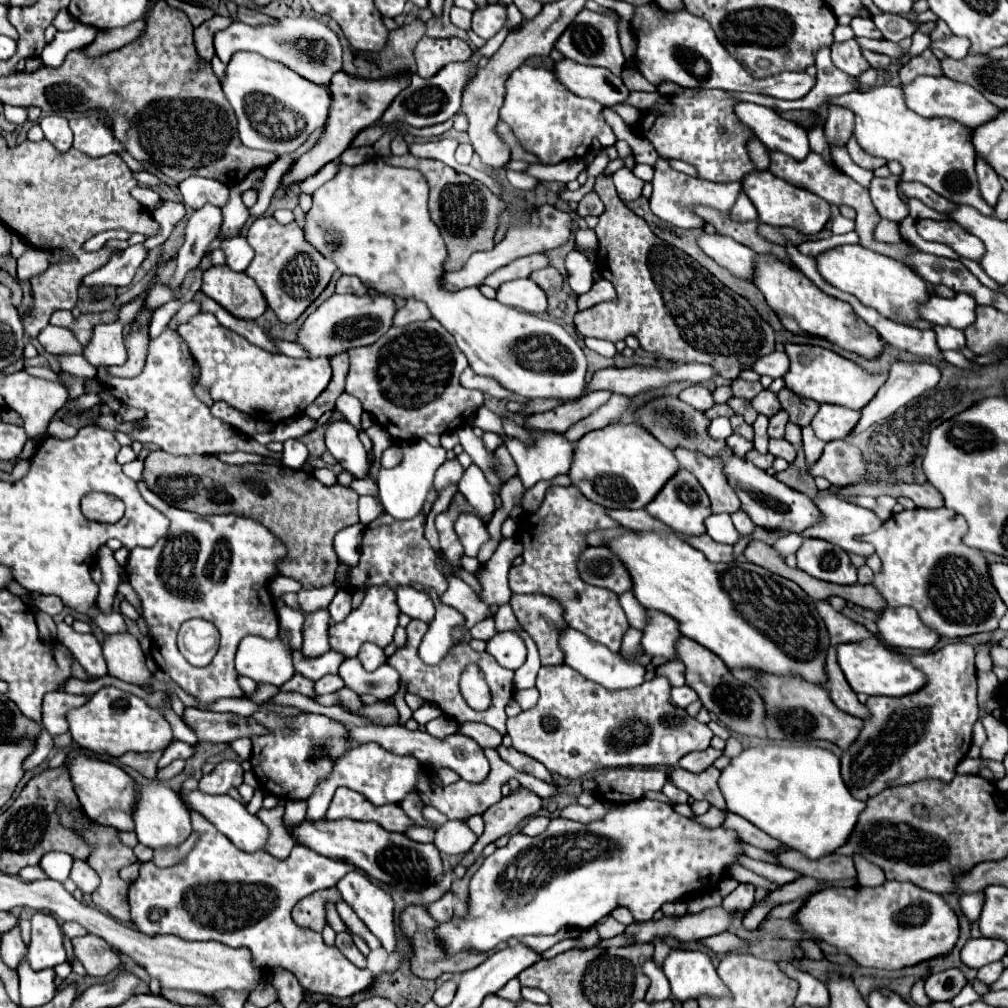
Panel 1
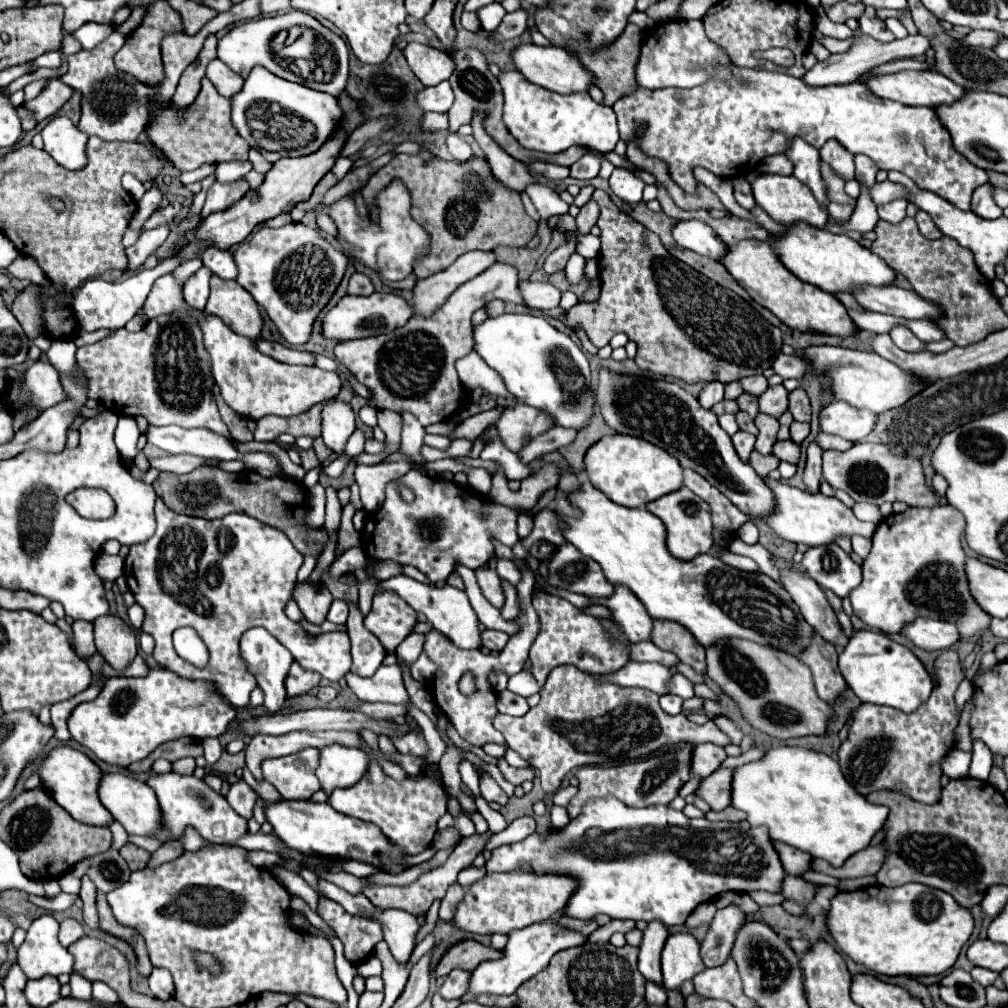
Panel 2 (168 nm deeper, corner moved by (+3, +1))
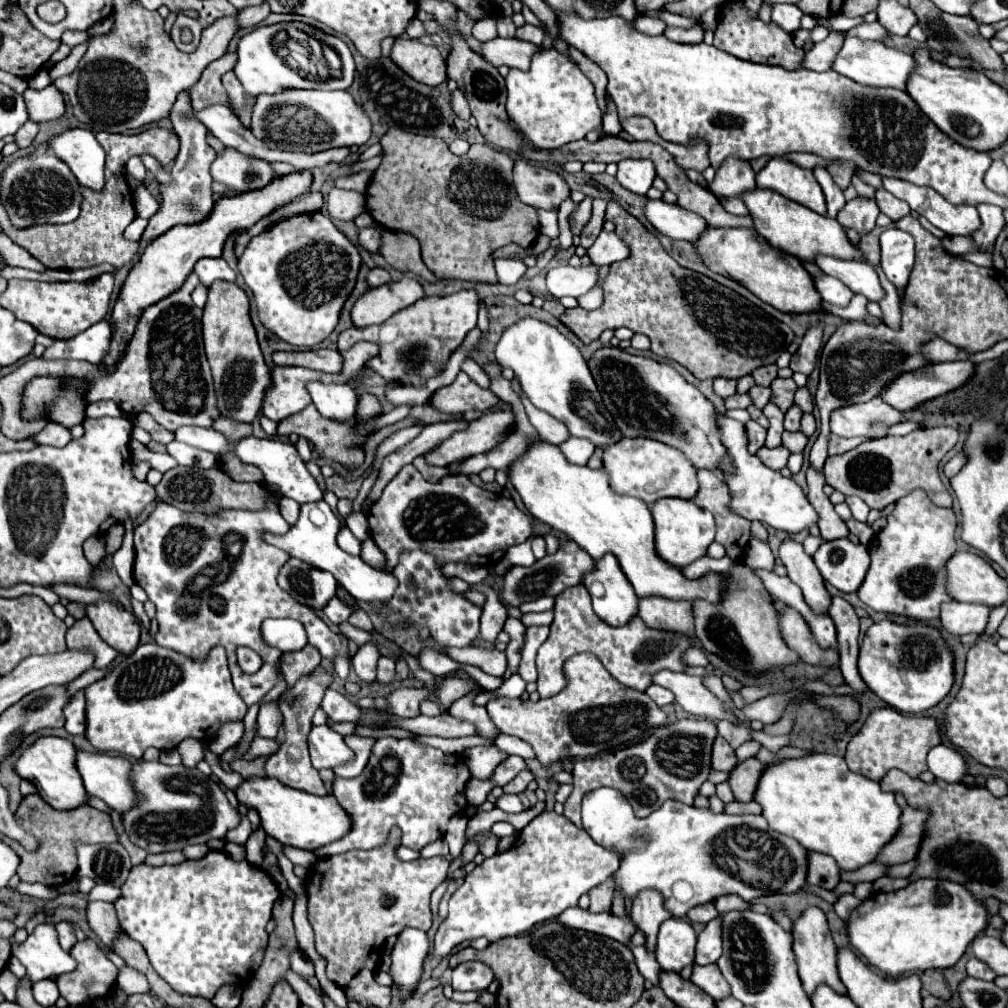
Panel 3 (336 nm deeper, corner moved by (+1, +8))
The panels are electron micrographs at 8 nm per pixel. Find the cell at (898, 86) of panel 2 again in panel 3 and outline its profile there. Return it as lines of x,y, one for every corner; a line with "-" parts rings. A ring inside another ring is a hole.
853,37
845,39
839,55
833,61
833,69
837,73
843,73
845,77
857,81
859,85
893,87
893,89
901,89
901,91
905,91
907,77
911,75
911,71
915,71
915,65
917,65
917,61
907,53
901,53
897,49
889,49
877,41
859,41

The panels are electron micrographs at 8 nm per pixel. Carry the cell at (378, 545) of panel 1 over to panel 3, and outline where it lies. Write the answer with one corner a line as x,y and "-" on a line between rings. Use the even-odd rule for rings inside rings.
405,465
395,479
387,483
381,499
371,507
371,537
387,555
387,567
393,569
407,549
423,549
431,553
439,565
469,563
495,567
511,545
527,541
531,535
553,531
559,541
567,535
529,517
513,499
473,485
465,475
447,475
437,483
429,483
413,465

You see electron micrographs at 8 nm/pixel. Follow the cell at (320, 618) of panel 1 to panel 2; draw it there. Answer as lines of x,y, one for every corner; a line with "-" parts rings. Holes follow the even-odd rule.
297,580
291,598
297,602
305,620
311,622
311,624
325,622
325,616
329,612
331,602
333,602
327,586
313,584
309,580

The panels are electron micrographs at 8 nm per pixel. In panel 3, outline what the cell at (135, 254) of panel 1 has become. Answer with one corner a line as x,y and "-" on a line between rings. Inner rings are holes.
185,89
173,109
171,109
171,123
173,123
173,129
175,133
179,135
179,141
181,141
181,149
179,149
179,155
171,167
171,175
175,179
173,185
161,185
161,195
163,195
163,201
161,201
161,209
149,219
149,225
143,233
143,241
153,241
157,239
159,235
163,235
165,231
169,231
173,225
189,225
189,223
197,223
197,221
203,221
211,207
213,207
213,191
211,191
211,173
209,173
209,167
211,163
215,161
217,153
213,147
207,145
205,137
207,137
207,127
203,127
201,121
195,121
195,117
191,119
185,119
181,117
183,113
193,113
191,109
191,97
189,97
189,89

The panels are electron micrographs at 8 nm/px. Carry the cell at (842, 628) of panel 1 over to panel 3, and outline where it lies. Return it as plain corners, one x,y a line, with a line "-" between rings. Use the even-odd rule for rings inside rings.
785,541
779,549
779,559
787,567
787,577
791,577
791,581
801,587
807,605
811,605
815,613
827,613
831,605
831,595
825,589
823,577
819,569
815,569
813,559
803,551
803,545
795,541

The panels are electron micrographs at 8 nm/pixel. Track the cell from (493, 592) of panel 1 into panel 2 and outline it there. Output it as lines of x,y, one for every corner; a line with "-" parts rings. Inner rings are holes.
503,582
503,588
505,588
505,606
501,610
501,614
507,618
507,620
515,620
519,614
521,614
521,606
519,606
519,596
517,596
517,590
515,586
511,586
509,582

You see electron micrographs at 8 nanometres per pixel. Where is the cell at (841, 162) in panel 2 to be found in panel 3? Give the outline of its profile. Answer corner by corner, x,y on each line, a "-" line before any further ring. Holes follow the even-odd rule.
831,161
829,167
827,167
827,171
831,173
833,181
835,181
841,189
845,189
845,187
851,183
851,175
853,175
853,171
855,171
855,165
851,165
851,161

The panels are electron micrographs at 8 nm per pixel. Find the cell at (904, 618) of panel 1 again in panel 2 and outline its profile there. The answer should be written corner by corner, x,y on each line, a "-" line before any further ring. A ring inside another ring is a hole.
921,618
907,624
901,634
923,650
947,650
959,640
959,630
953,622
931,618

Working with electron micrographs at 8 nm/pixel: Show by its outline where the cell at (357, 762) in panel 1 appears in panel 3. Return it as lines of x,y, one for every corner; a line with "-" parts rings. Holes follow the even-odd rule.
327,725
313,727
307,737
307,743
311,753
311,763
317,771
335,769
339,765
349,763
355,757
353,749
347,747
343,737

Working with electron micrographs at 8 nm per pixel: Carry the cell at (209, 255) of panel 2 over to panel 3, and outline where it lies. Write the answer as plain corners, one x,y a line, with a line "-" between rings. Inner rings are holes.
203,257
195,265
195,273
199,275
203,285
211,285
215,279
223,281
235,281
235,271
227,265
225,259
213,259
213,257

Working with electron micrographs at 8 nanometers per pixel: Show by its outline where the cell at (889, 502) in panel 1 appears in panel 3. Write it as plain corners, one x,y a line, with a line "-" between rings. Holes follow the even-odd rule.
847,497
845,503
849,505
849,509
851,509
851,513
853,513
853,519
857,519
857,521
867,521
869,507
867,507
859,497

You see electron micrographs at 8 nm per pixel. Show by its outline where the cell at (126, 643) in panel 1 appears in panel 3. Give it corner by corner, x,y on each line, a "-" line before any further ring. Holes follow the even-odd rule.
97,601
87,605
87,617
95,625
101,639
123,655
131,655
139,645
139,623
137,617
119,609
109,601

